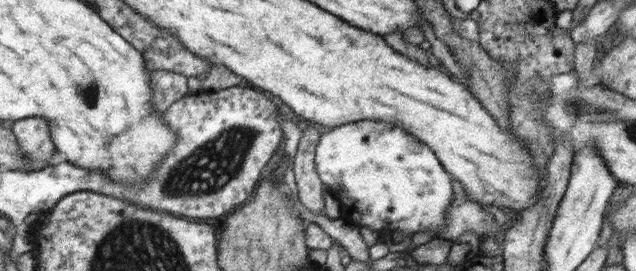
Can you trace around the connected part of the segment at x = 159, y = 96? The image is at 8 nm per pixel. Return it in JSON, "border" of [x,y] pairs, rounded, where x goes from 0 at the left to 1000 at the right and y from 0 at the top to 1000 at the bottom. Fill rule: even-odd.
{"border":[[[269,262],[236,266],[236,321],[241,332],[241,395],[256,421],[272,376],[299,343],[292,284]]]}

